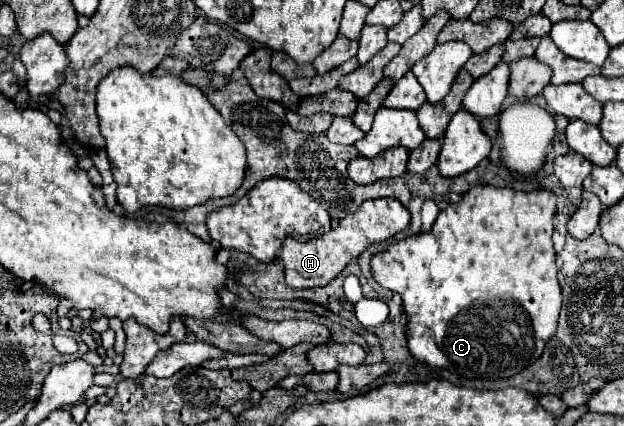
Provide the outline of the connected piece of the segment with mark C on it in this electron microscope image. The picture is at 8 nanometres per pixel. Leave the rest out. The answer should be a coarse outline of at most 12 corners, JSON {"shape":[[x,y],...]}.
{"shape":[[472,187],[372,257],[414,359],[508,379],[556,333],[552,191]]}

